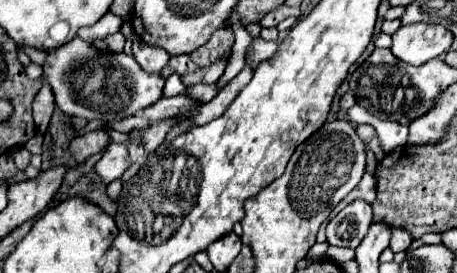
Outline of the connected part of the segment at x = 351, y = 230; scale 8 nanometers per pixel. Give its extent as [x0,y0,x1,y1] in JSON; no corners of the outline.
[326,199,372,249]

